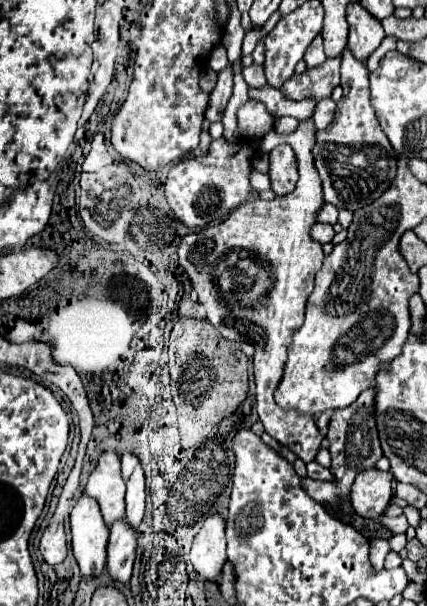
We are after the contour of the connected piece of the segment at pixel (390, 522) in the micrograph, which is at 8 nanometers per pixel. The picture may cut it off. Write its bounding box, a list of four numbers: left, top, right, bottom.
[382,515,408,533]

